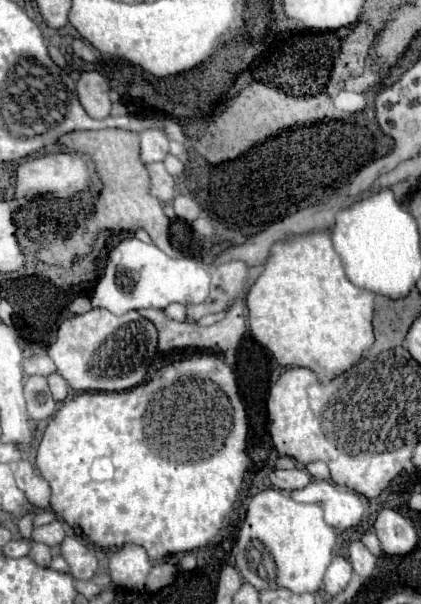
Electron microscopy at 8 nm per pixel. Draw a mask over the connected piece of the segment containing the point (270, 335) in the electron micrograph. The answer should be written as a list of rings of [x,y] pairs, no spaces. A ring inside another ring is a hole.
[[[308,233],[290,241],[278,241],[272,245],[272,253],[264,265],[262,275],[254,281],[246,295],[248,323],[252,337],[272,351],[274,359],[282,367],[306,367],[320,377],[320,381],[332,381],[336,373],[352,369],[362,355],[374,345],[372,311],[374,293],[352,285],[344,273],[342,261],[334,251],[328,233]]]

